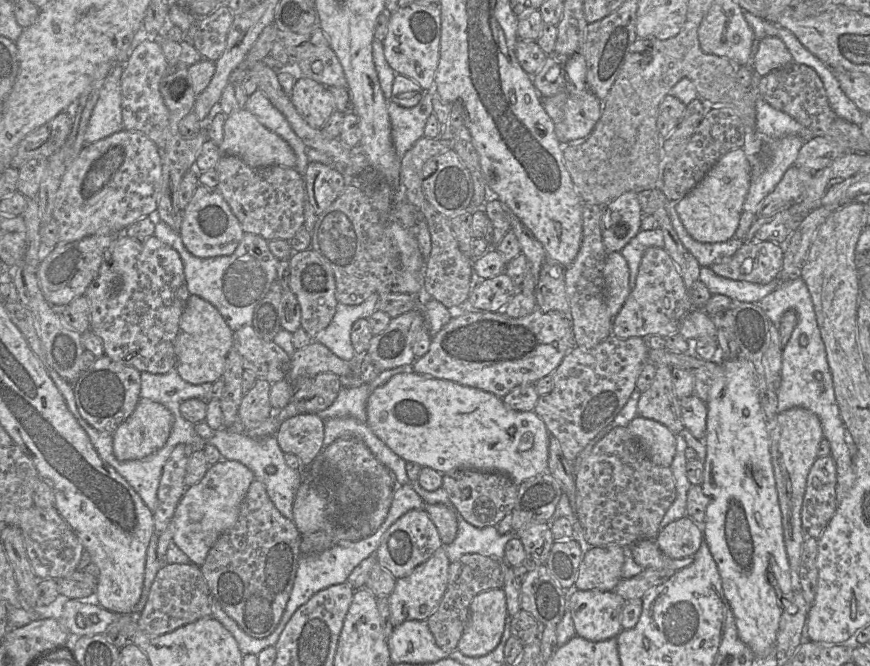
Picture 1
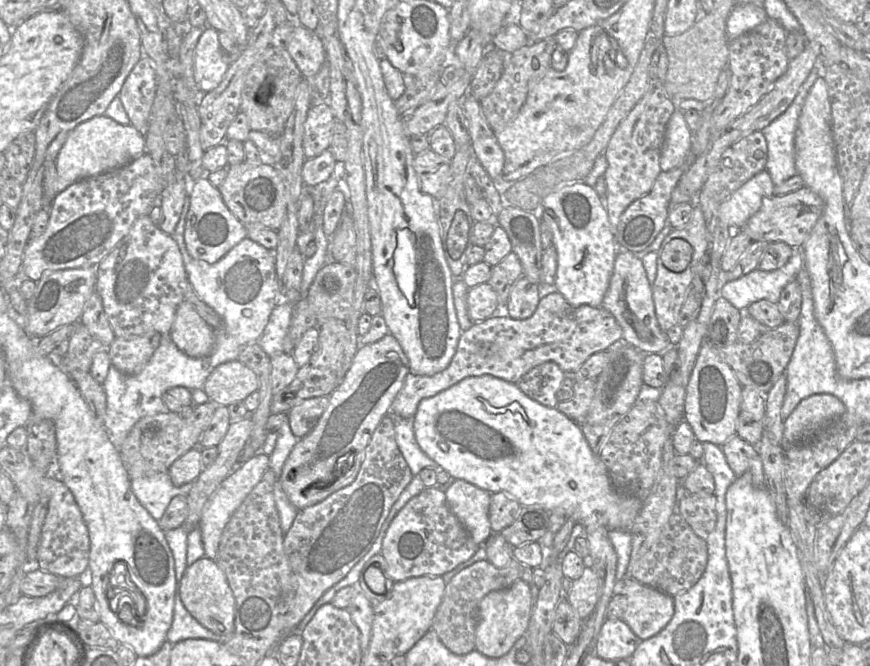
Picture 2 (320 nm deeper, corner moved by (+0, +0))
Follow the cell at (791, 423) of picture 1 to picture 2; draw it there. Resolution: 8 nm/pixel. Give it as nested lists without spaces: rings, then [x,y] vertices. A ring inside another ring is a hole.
[[[814,394],[803,399],[784,420],[783,449],[813,436],[845,412],[843,402],[832,394]]]

